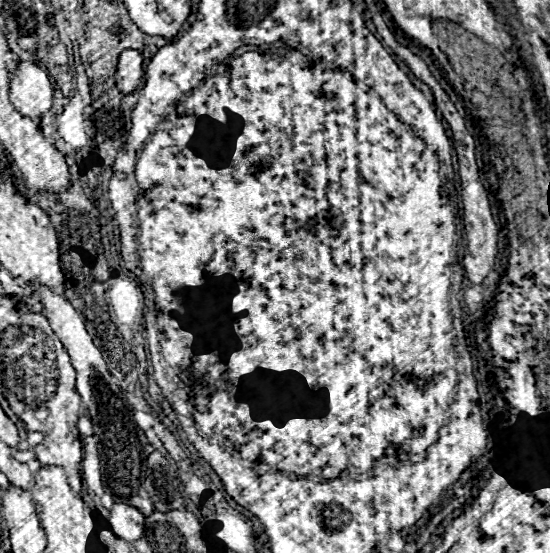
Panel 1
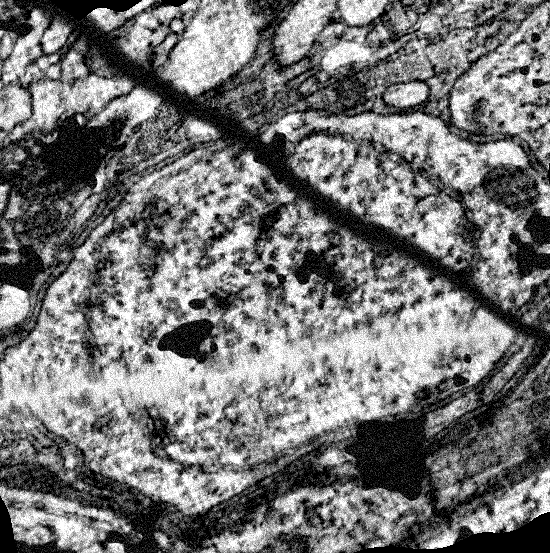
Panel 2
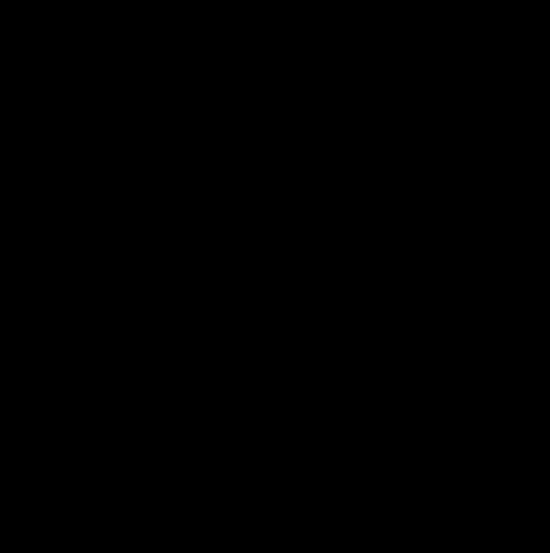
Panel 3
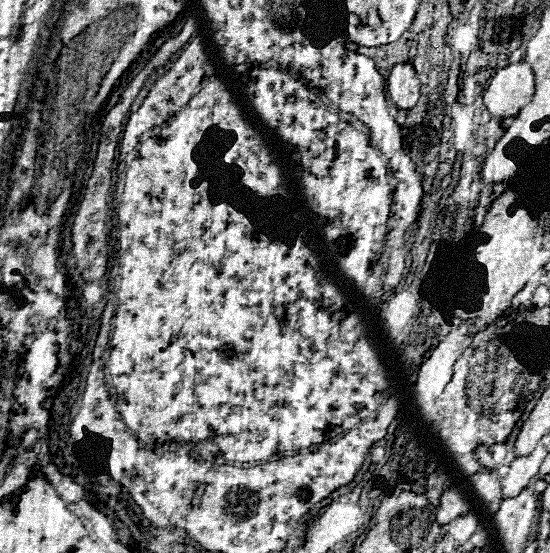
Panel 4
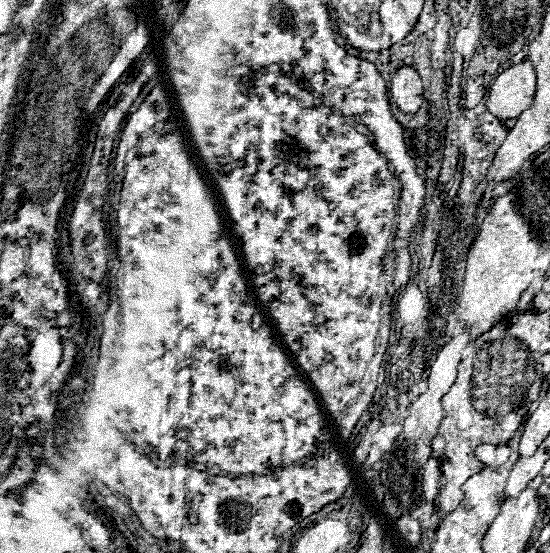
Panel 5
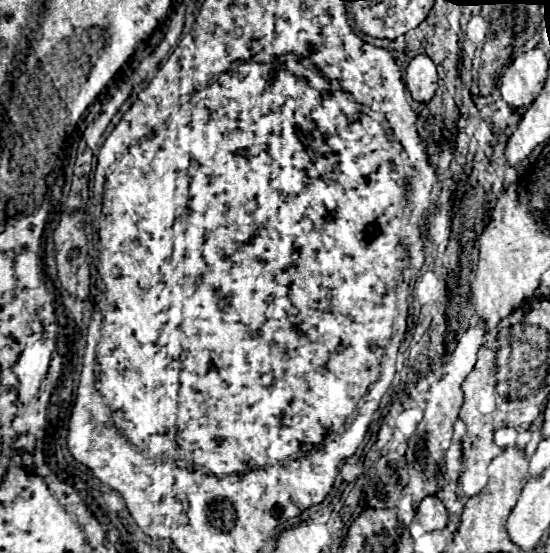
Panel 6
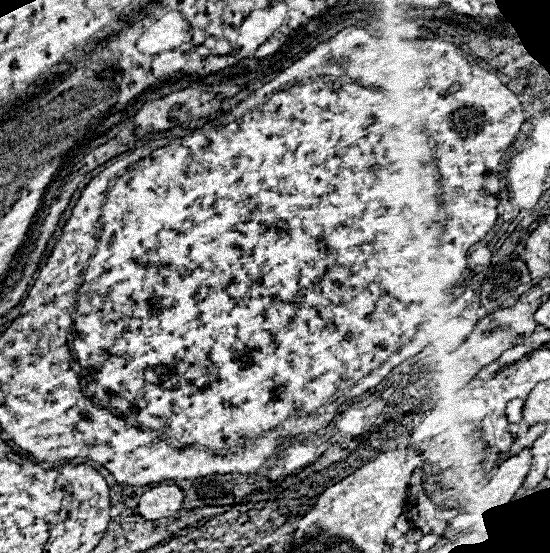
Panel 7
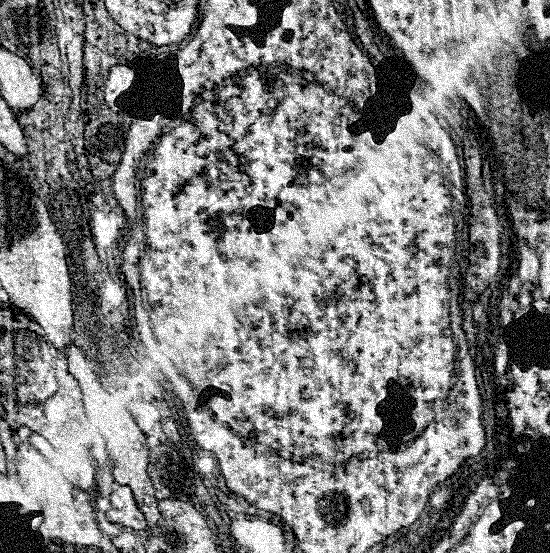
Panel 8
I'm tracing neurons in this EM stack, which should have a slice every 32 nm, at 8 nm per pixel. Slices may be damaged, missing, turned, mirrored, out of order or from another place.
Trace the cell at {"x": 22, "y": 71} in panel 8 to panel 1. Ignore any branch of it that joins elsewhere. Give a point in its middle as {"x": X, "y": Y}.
{"x": 31, "y": 90}

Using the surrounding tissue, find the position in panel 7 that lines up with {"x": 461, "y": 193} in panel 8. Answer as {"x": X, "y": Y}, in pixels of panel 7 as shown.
{"x": 132, "y": 153}

